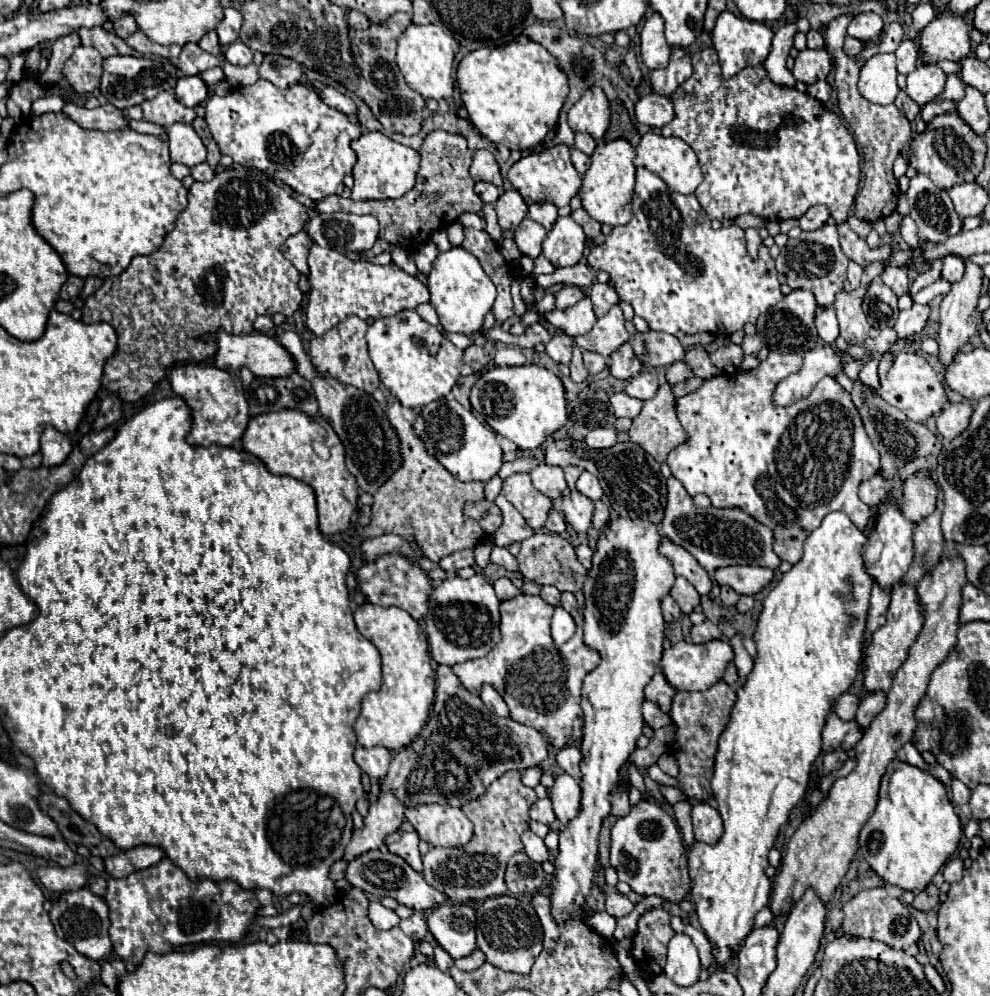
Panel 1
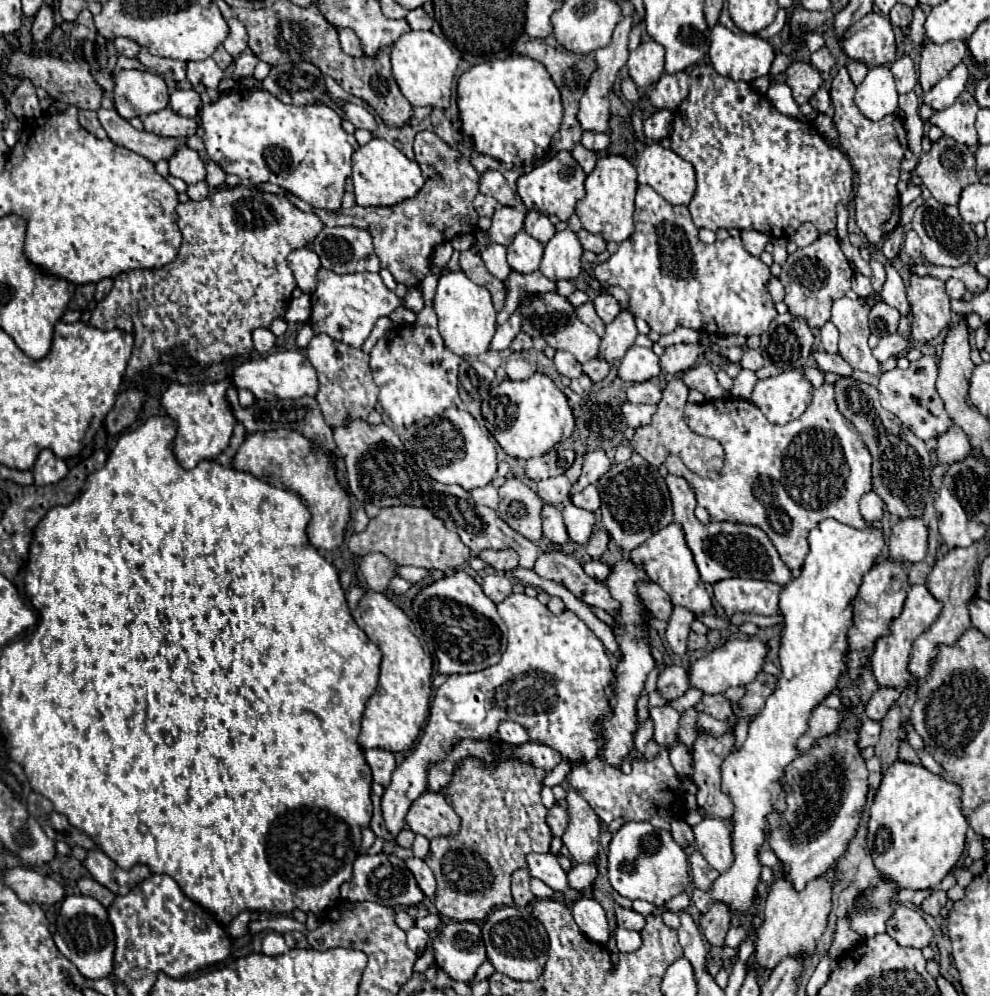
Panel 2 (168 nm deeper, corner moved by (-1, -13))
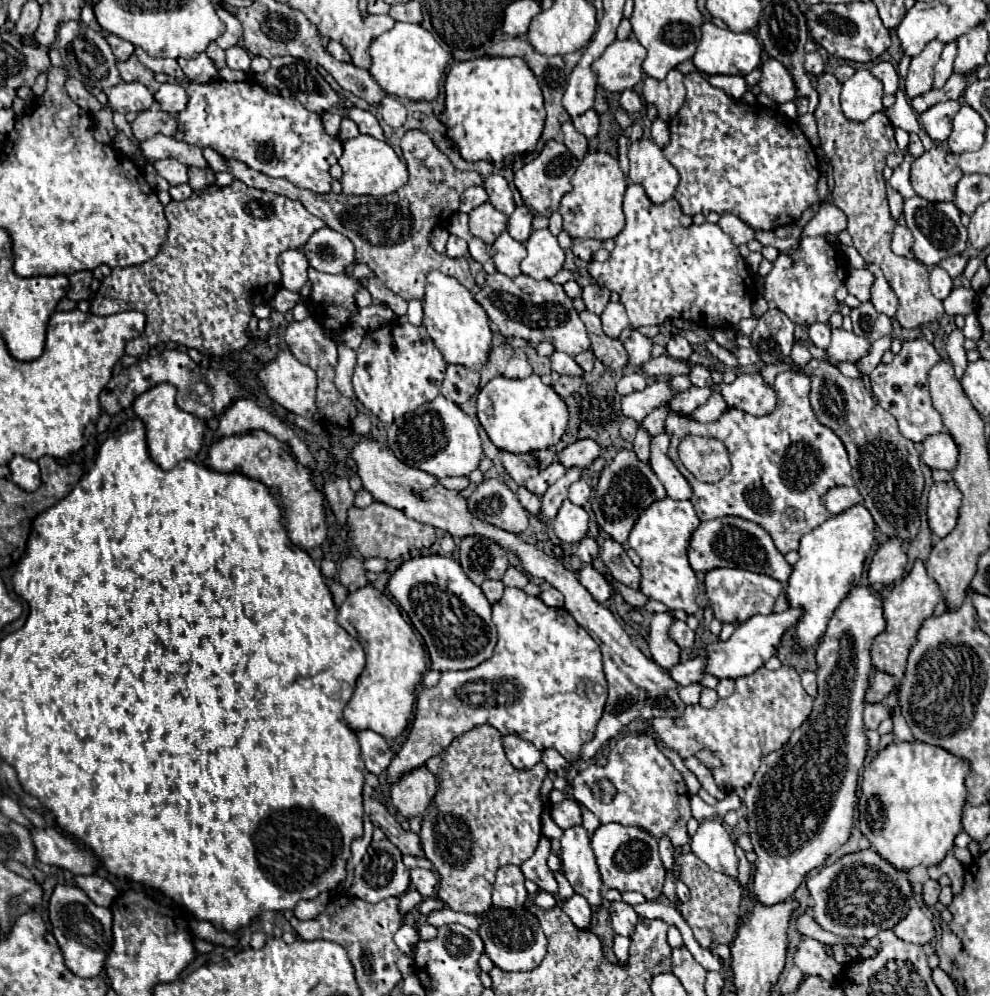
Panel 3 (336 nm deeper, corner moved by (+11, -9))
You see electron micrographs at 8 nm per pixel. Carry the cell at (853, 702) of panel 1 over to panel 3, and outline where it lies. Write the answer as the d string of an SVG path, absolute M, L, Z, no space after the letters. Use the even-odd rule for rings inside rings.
M762 666L754 674L738 678L736 690L728 698L720 698L714 708L706 710L700 704L686 706L682 718L654 718L652 726L662 742L674 748L682 758L692 756L700 748L716 752L722 760L722 766L714 770L714 780L720 790L730 790L734 786L746 788L760 766L760 758L780 750L792 732L806 722L812 712L812 702L794 668L780 666L772 672Z

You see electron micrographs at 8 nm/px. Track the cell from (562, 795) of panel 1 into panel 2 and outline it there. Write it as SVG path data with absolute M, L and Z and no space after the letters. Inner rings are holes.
M574 790L566 796L570 810L570 824L562 836L572 858L580 864L594 864L600 852L600 822L590 804Z

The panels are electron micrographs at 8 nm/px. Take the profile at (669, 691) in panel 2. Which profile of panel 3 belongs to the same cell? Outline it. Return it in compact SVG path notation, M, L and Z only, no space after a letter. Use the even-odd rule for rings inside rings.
M690 658L686 662L678 662L668 670L668 674L678 686L694 684L704 676L704 658Z

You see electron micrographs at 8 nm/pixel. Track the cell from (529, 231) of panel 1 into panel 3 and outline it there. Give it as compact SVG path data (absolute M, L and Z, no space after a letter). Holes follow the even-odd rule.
M502 232L490 246L490 256L498 272L514 278L520 274L520 262L526 258L526 246L514 240L508 232Z

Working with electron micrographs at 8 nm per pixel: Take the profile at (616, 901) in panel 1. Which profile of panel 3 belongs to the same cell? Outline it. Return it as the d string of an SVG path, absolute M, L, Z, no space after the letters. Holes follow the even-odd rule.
M612 902L610 904L610 920L612 920L612 928L616 934L630 936L634 932L638 914L626 902Z

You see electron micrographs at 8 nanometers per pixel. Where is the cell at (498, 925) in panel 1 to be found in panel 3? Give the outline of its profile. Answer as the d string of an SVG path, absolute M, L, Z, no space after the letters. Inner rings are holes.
M490 908L480 920L478 936L482 938L484 950L494 962L494 966L502 968L504 972L534 970L546 956L546 936L540 930L540 924L530 910L524 910L516 916L512 910L506 908ZM508 928L510 928L510 938L508 938Z

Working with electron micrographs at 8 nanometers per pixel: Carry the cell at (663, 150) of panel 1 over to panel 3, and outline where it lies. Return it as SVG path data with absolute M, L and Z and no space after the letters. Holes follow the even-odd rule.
M636 140L628 150L630 172L628 178L640 184L654 204L662 204L674 196L680 174L664 158L662 150L652 140Z

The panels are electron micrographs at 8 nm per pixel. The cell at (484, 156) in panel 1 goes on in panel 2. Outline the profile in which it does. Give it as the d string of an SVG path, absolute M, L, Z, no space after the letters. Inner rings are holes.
M488 170L480 178L480 192L496 198L502 206L516 206L516 196L498 170Z

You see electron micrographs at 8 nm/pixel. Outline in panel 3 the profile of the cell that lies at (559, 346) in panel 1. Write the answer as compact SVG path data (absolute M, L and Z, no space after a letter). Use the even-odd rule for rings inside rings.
M554 352L550 356L550 362L552 362L552 370L558 372L558 374L566 374L566 376L582 376L582 368L574 362L574 358L570 358L568 354L562 354L562 352Z

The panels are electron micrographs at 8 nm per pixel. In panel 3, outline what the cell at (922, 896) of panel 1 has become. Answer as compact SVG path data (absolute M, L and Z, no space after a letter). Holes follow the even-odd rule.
M926 880L924 882L924 890L922 890L924 904L932 908L938 902L938 894L940 894L940 884L936 880Z

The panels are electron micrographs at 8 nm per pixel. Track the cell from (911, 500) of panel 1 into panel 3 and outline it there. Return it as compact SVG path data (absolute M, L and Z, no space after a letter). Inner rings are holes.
M886 538L876 550L874 560L870 564L870 586L876 590L884 590L888 584L892 584L896 578L904 574L906 560L906 542L902 542L900 538Z

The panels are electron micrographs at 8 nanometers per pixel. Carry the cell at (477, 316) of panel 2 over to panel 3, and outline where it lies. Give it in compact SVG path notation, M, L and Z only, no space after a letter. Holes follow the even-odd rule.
M430 272L422 306L424 306L424 326L434 346L442 352L448 364L478 368L480 364L486 362L492 346L490 344L492 332L488 328L488 316L484 308L476 302L474 294L468 288L464 288L456 278L450 278L442 272Z

